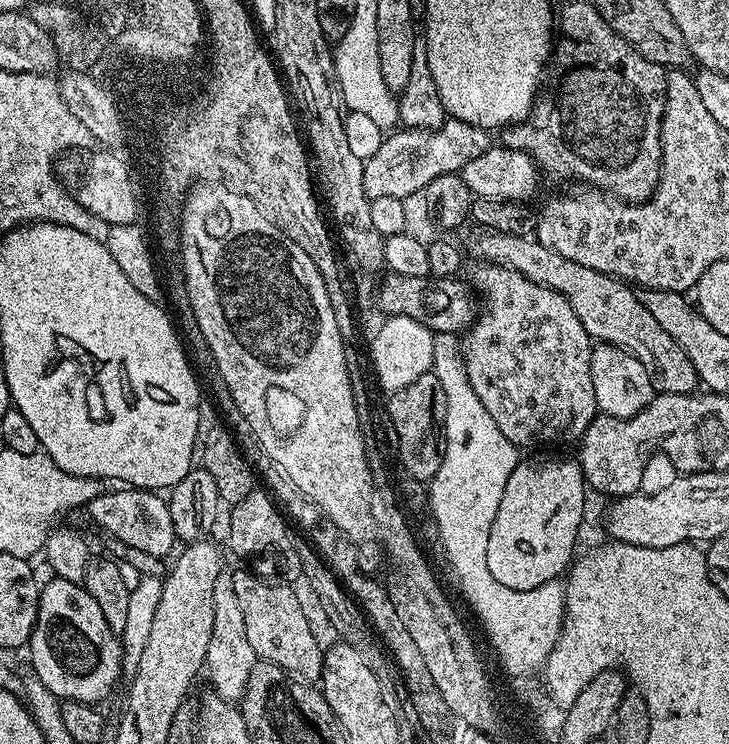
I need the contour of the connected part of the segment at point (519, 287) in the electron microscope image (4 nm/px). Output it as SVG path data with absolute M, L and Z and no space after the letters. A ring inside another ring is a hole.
M480 262L473 270L470 282L481 296L482 305L476 321L463 337L462 359L470 384L482 406L489 411L490 418L497 423L506 439L521 449L548 444L569 431L574 438L582 436L598 414L590 375L593 345L570 302L553 288L530 282L516 270L500 264Z

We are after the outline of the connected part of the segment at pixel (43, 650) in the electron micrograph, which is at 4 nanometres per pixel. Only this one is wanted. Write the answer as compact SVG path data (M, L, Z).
M59 578L49 579L49 584L45 583L40 590L40 601L38 602L38 614L36 615L36 625L32 631L32 636L26 645L26 651L32 655L32 662L30 668L38 674L38 678L42 680L46 689L53 692L61 701L77 700L83 704L95 705L96 700L104 700L112 692L112 687L116 684L116 679L122 676L121 664L123 662L123 646L121 644L121 637L114 631L110 630L110 626L106 622L106 617L102 614L98 602L94 602L94 598L90 598L90 594L84 589L83 584L75 584L74 582L66 582Z

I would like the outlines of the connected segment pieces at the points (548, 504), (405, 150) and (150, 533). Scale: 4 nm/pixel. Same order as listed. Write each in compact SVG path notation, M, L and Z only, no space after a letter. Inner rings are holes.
M564 456L517 459L490 526L490 542L486 542L490 574L510 590L534 590L563 577L573 563L572 551L584 520L584 492L584 475L575 459L567 460Z
M451 118L445 119L443 128L439 130L409 128L407 130L396 130L385 135L378 154L374 154L374 158L368 160L364 165L364 185L369 200L379 202L383 196L389 196L392 200L404 202L417 194L423 193L428 184L434 182L434 178L438 178L447 172L459 173L466 166L466 162L470 162L470 158L478 158L478 154L482 154L486 149L493 147L494 140L491 140L488 136L491 135L483 128Z
M124 486L121 492L101 491L86 505L88 516L109 537L124 542L127 546L145 551L150 555L167 557L172 543L177 543L178 537L174 530L174 522L170 522L170 510L167 499L152 490Z

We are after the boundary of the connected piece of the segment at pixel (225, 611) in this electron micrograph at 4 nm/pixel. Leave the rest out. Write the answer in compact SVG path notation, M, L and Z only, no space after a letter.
M224 574L214 582L214 630L210 630L210 646L206 650L206 676L212 679L215 691L224 700L236 702L243 697L246 682L250 678L250 670L258 657L254 654L254 646L246 639L246 618L242 614L242 606L238 603L238 594L234 594L234 582Z

